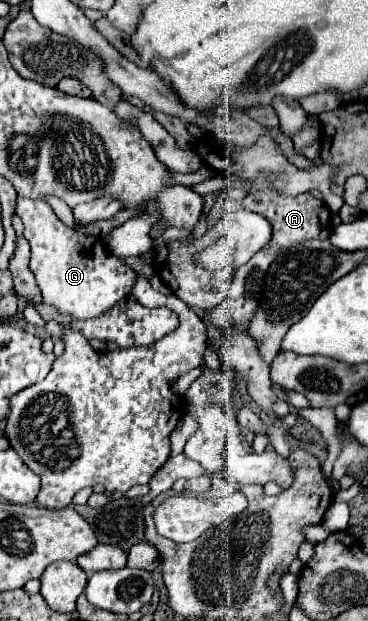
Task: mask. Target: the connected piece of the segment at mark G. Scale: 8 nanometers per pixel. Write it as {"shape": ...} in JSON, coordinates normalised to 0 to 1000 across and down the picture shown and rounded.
{"shape":[[[49,317],[43,343],[65,359],[65,382],[87,398],[82,436],[98,446],[120,488],[147,491],[163,504],[196,507],[201,514],[245,514],[277,507],[332,478],[353,475],[370,456],[370,440],[288,401],[283,382],[223,375],[234,359],[201,356],[201,366],[174,362],[114,320]]]}

